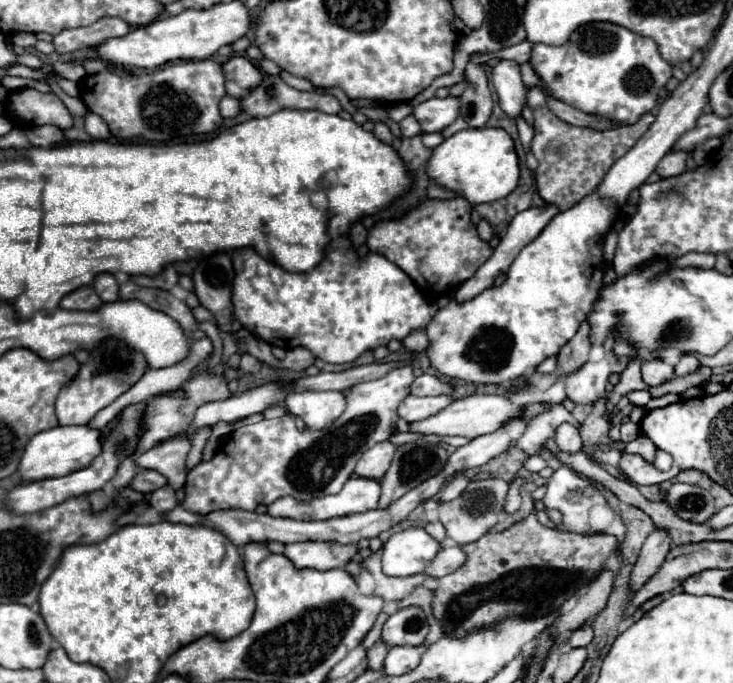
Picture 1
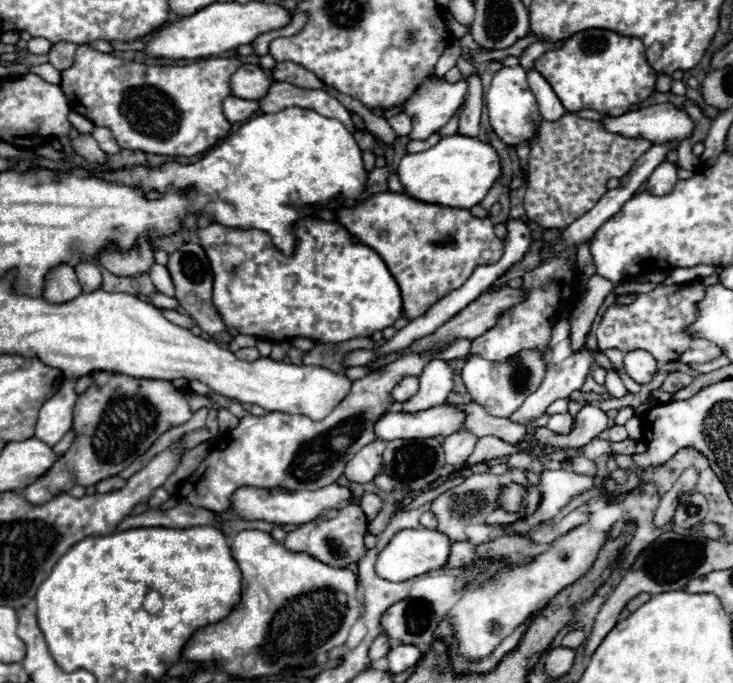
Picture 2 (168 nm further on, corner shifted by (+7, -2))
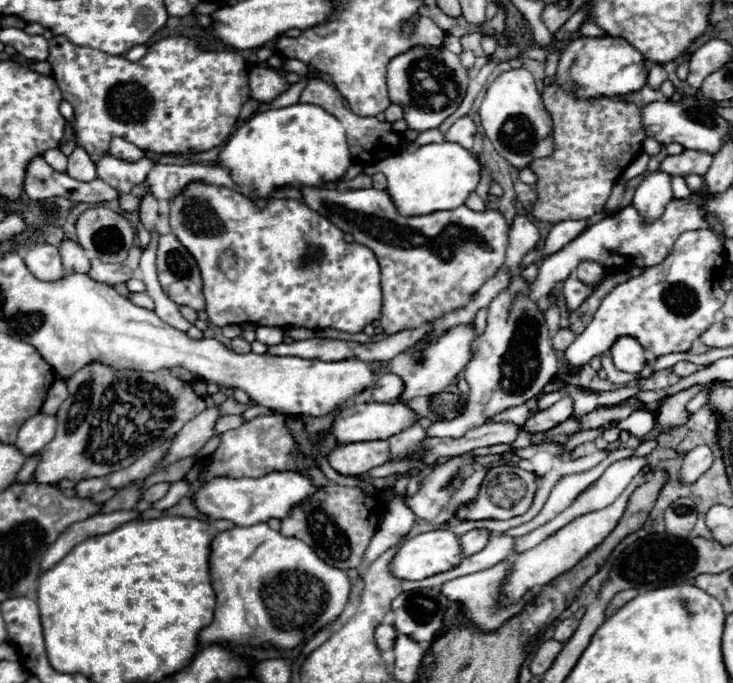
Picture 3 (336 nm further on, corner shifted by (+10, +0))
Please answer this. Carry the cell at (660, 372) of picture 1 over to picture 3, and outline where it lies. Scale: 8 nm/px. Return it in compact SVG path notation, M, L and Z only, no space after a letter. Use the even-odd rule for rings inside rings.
M621 337L621 341L617 341L617 345L611 349L611 359L617 369L627 373L641 373L641 369L647 365L645 351L633 337Z

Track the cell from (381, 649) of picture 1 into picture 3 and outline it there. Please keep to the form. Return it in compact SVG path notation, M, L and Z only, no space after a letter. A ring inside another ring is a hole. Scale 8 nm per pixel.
M379 625L375 629L375 643L381 651L387 651L387 649L393 649L393 643L395 643L395 637L397 637L397 631L391 627L391 625Z

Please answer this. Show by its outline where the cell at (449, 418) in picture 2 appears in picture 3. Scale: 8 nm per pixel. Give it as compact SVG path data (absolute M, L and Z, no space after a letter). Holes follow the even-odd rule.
M367 401L353 405L353 409L345 409L333 433L337 433L337 439L341 443L389 439L391 435L415 425L417 419L417 413L413 413L413 409L405 403L391 405Z

